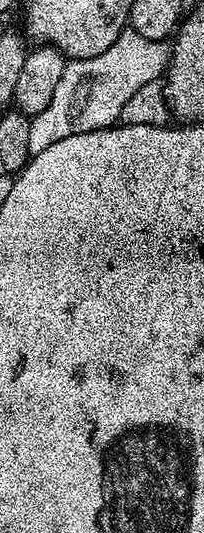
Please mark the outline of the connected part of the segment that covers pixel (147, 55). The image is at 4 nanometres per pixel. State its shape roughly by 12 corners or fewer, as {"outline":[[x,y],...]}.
{"outline":[[129,27],[92,59],[67,60],[28,151],[119,124],[159,80],[169,40]]}

